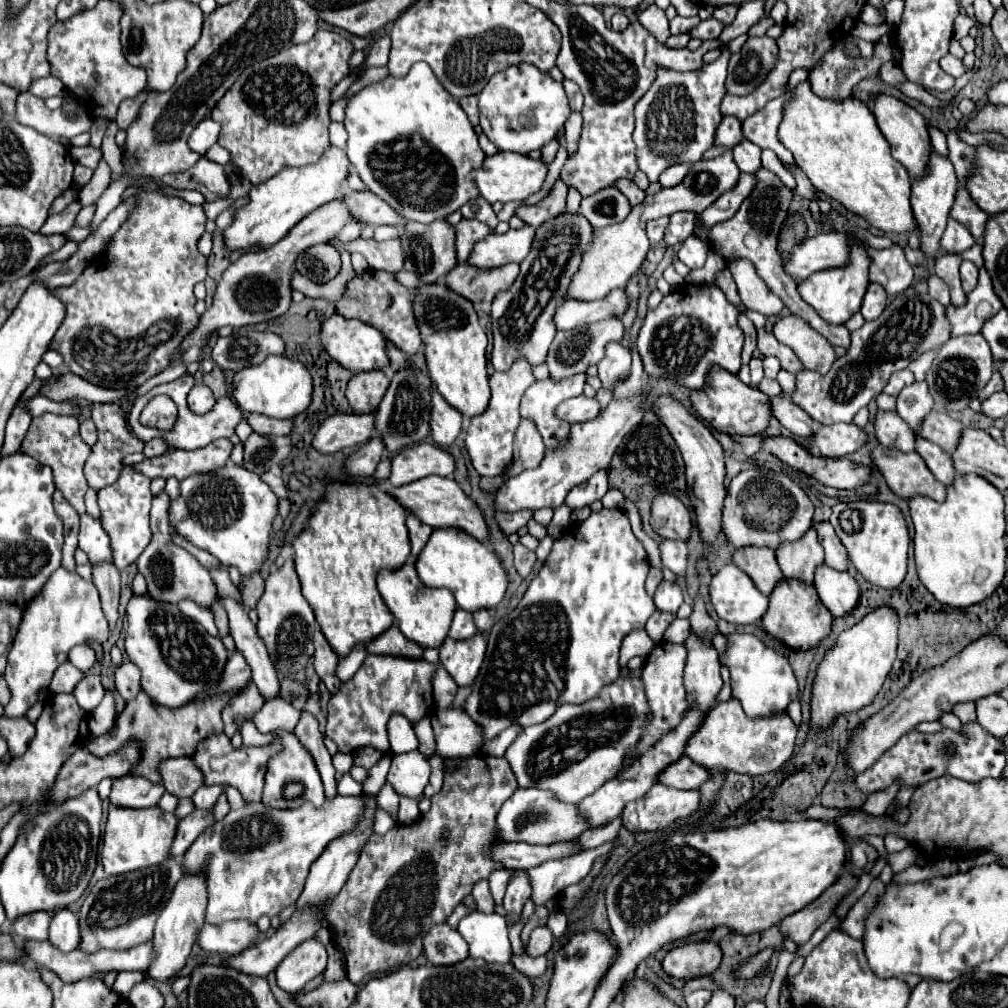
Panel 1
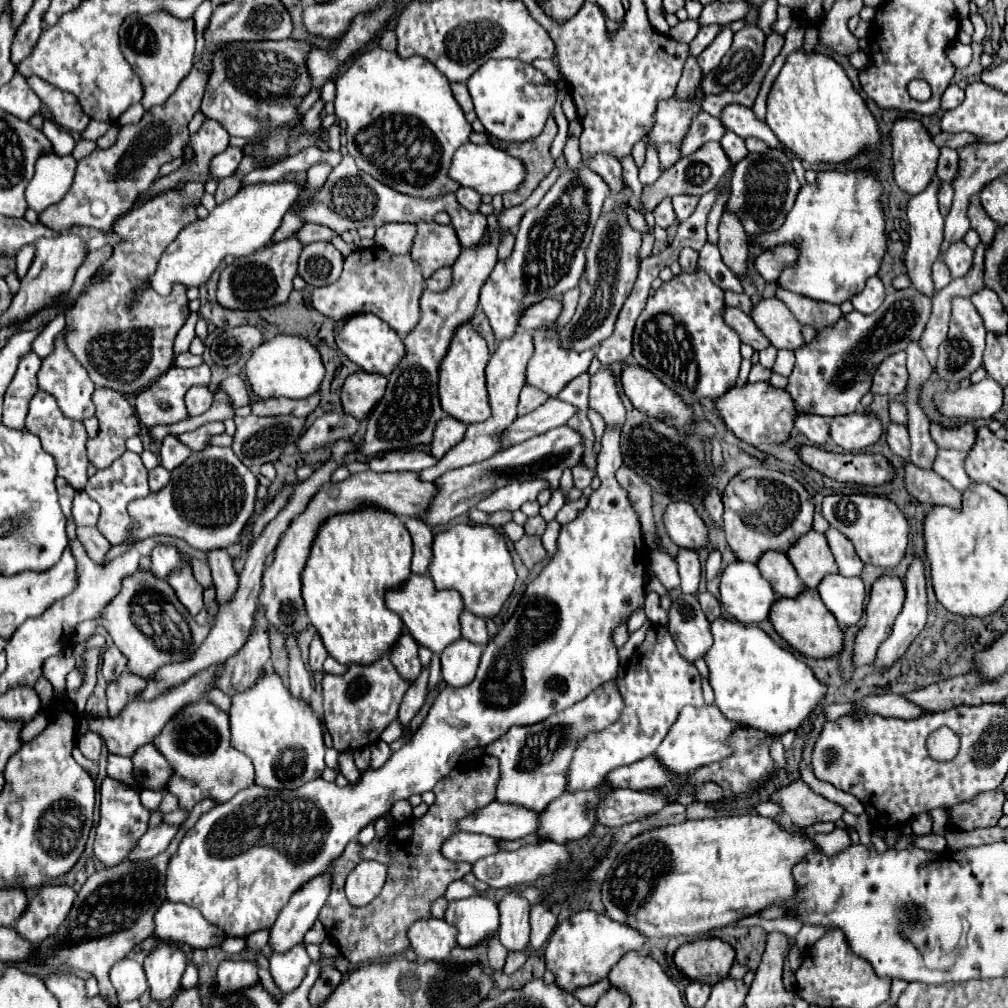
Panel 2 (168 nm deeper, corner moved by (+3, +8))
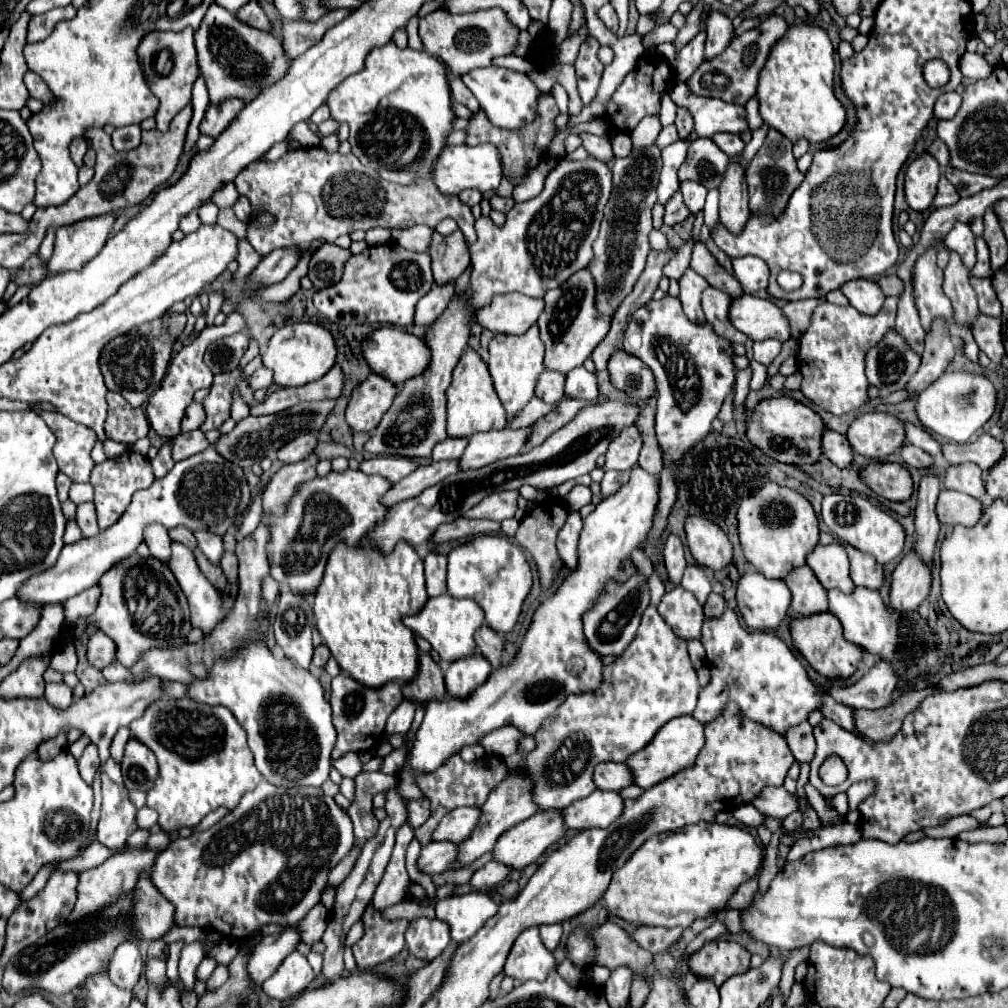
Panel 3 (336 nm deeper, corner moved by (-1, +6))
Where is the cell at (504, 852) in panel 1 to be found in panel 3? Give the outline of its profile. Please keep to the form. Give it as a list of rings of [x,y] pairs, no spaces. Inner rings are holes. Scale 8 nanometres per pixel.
[[[430,842],[422,848],[418,858],[418,868],[424,874],[436,874],[448,870],[458,860],[458,844],[456,842]]]

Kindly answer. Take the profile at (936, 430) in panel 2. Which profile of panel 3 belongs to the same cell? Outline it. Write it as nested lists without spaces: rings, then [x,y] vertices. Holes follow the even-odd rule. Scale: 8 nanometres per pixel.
[[[980,434],[978,440],[968,444],[954,444],[954,442],[942,444],[942,454],[950,464],[976,462],[982,470],[988,470],[1002,458],[1004,444],[992,438],[990,434]]]

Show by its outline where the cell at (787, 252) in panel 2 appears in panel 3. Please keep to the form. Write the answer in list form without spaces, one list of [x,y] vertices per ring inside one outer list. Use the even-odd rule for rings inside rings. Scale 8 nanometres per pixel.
[[[744,256],[732,260],[736,280],[742,284],[742,290],[754,294],[756,290],[764,290],[768,286],[768,264],[756,256]]]

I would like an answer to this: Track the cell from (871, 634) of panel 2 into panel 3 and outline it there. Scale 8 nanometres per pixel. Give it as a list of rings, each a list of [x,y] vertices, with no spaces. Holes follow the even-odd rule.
[[[914,552],[906,554],[892,572],[890,608],[898,614],[918,610],[930,592],[930,580],[930,568],[926,568]]]

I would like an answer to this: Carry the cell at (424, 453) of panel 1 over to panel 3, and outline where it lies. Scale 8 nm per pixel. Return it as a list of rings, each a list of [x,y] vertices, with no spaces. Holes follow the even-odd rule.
[[[376,456],[370,460],[360,462],[360,470],[366,474],[380,474],[388,478],[390,482],[400,482],[406,478],[410,472],[414,472],[420,464],[412,458],[402,458],[402,456]]]

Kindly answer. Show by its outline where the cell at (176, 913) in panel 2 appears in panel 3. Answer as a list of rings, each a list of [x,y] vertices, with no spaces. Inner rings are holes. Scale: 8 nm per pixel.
[[[142,874],[136,884],[134,922],[140,940],[162,940],[174,926],[174,906],[154,888],[148,874]]]

